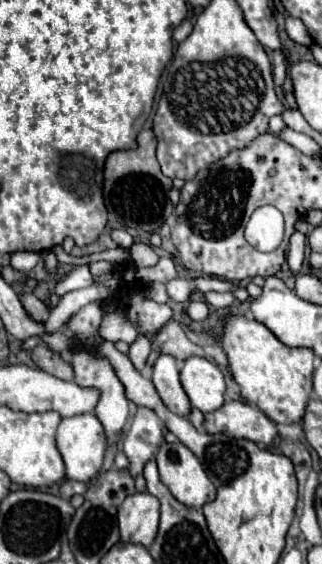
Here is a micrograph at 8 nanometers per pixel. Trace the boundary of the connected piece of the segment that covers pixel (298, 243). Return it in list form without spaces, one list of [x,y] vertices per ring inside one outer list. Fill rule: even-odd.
[[[295,231],[291,235],[291,243],[289,243],[289,253],[287,253],[287,265],[293,273],[299,273],[301,271],[301,265],[303,265],[303,259],[305,259],[305,235]]]

